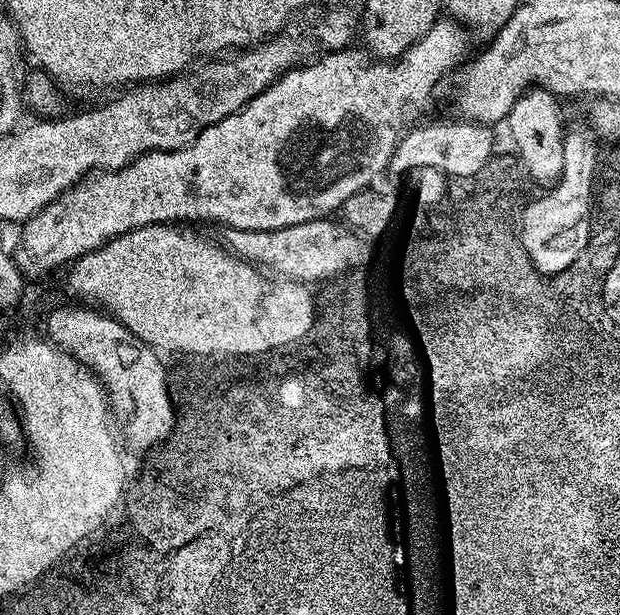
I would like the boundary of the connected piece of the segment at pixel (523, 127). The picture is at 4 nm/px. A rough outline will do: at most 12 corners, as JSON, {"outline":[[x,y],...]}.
{"outline":[[532,86],[505,127],[526,175],[561,177],[565,133],[560,101]]}

